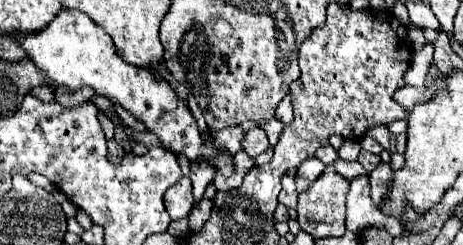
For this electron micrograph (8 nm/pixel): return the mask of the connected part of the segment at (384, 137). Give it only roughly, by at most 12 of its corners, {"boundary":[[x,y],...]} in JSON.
{"boundary":[[376,126],[372,136],[390,148],[390,130],[386,126]]}

